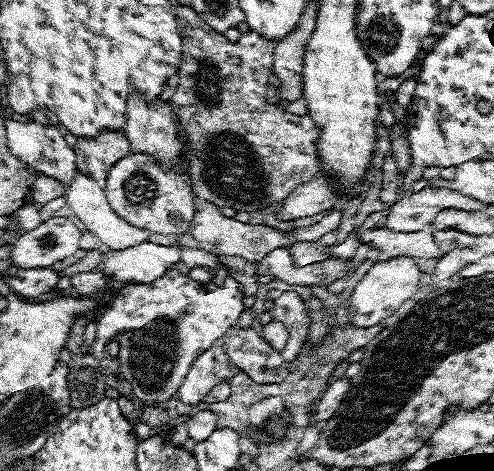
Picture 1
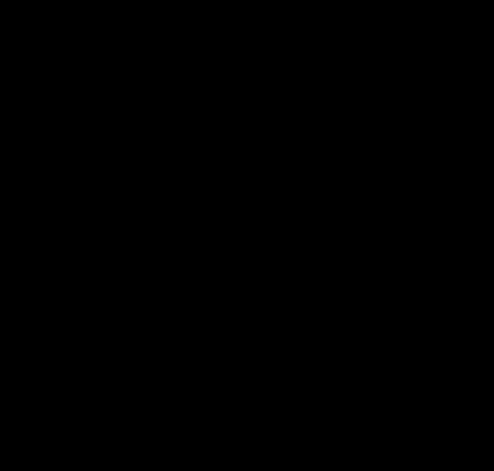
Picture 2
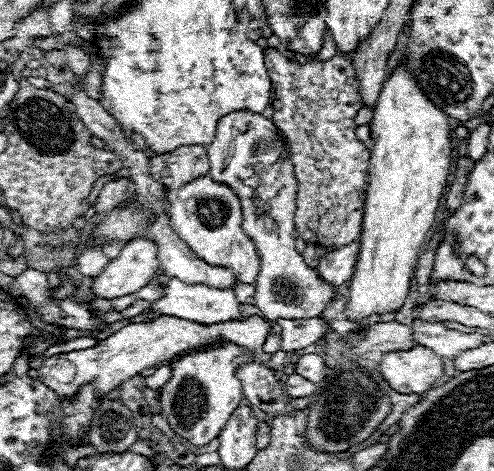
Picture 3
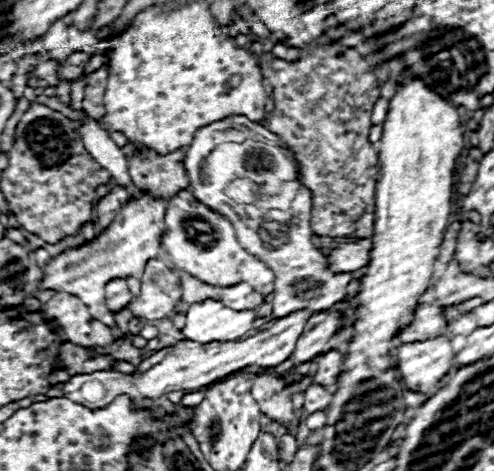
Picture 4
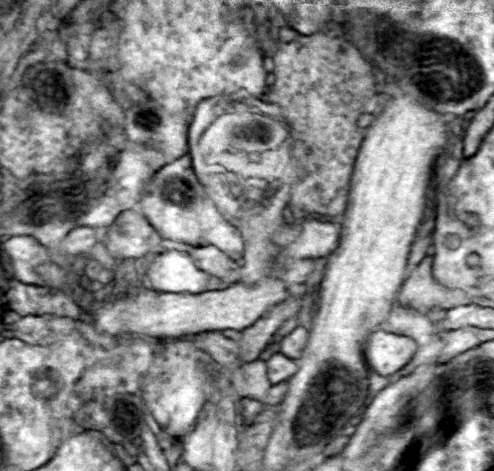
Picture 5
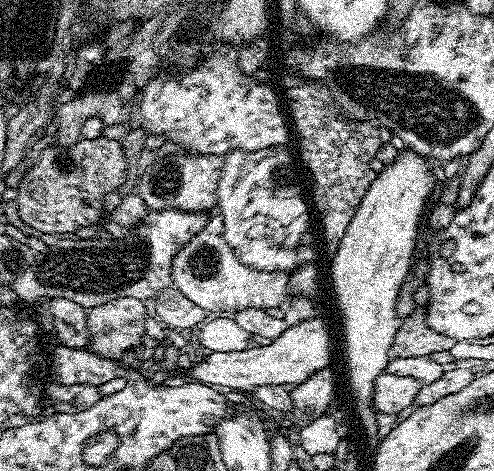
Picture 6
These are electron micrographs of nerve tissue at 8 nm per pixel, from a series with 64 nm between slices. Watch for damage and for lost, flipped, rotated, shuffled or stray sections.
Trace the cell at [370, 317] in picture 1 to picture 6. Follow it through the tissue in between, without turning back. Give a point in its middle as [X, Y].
[394, 394]

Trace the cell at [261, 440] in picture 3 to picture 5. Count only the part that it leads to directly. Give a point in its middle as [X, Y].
[250, 409]

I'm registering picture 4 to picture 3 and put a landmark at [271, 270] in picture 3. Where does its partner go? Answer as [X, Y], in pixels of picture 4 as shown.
[286, 273]

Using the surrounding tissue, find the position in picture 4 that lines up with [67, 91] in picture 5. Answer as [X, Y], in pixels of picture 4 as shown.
[68, 140]

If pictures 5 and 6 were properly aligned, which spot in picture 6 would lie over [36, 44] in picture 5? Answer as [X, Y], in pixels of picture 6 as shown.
[48, 120]

